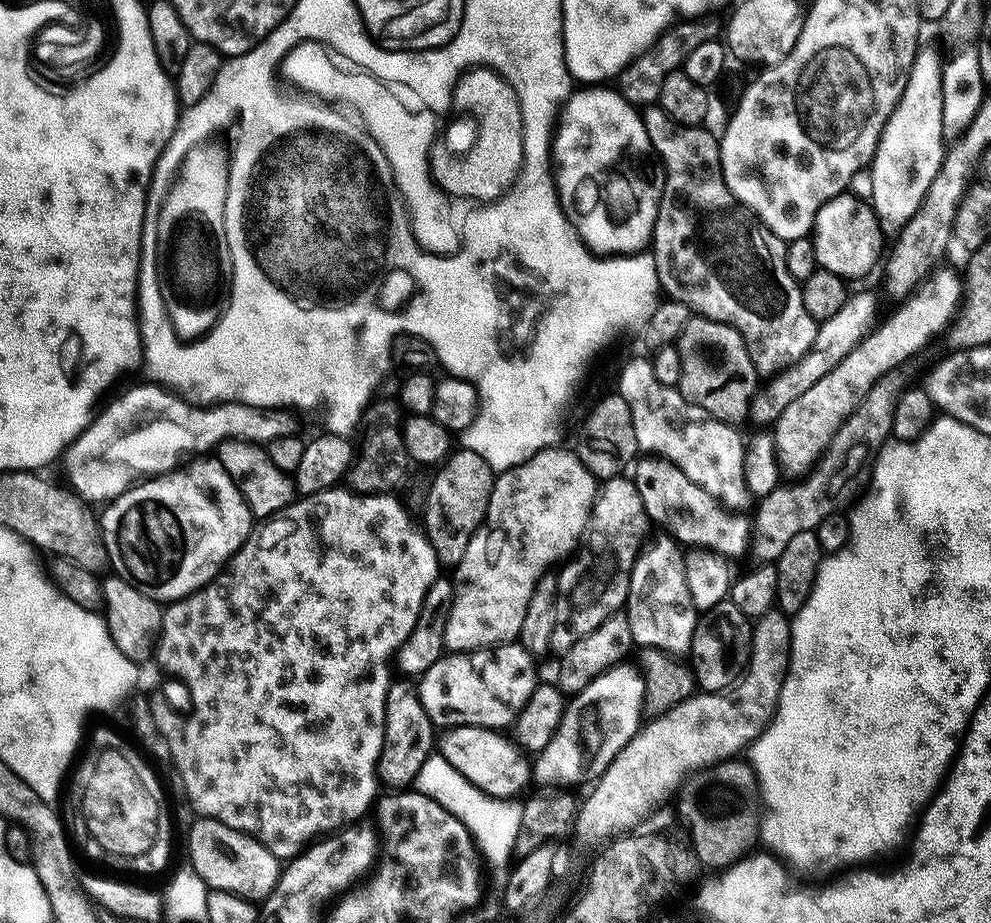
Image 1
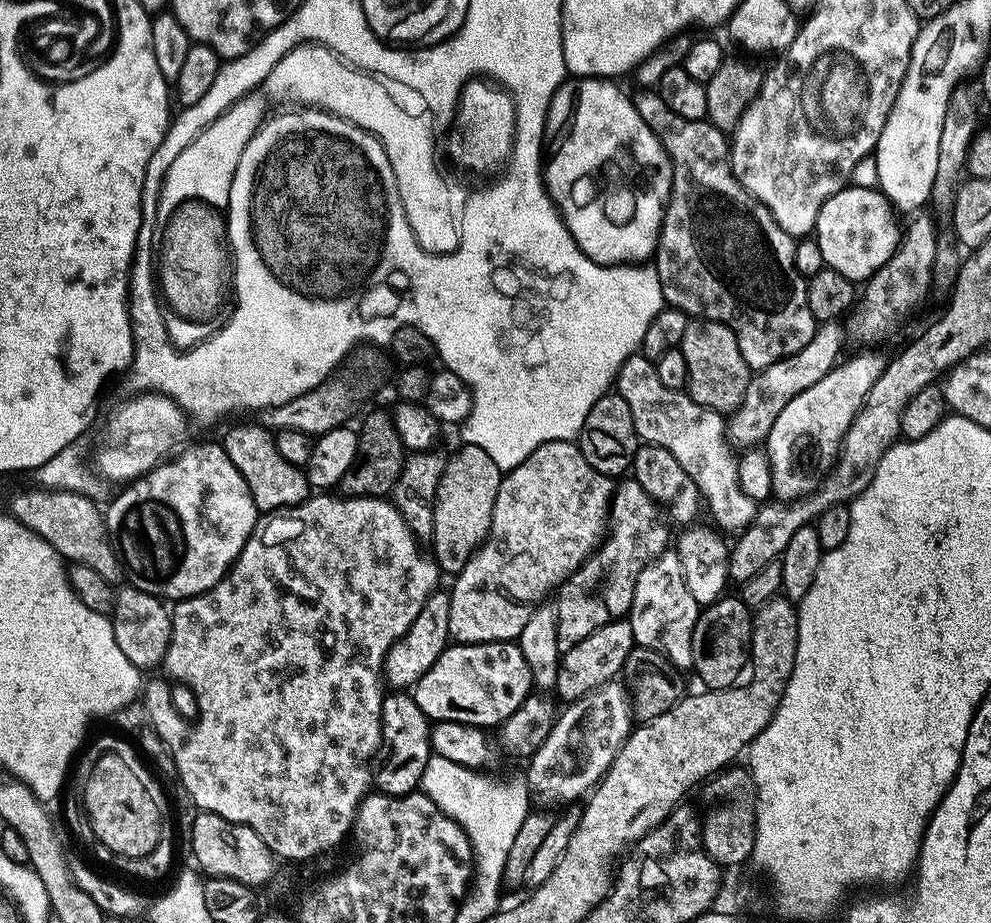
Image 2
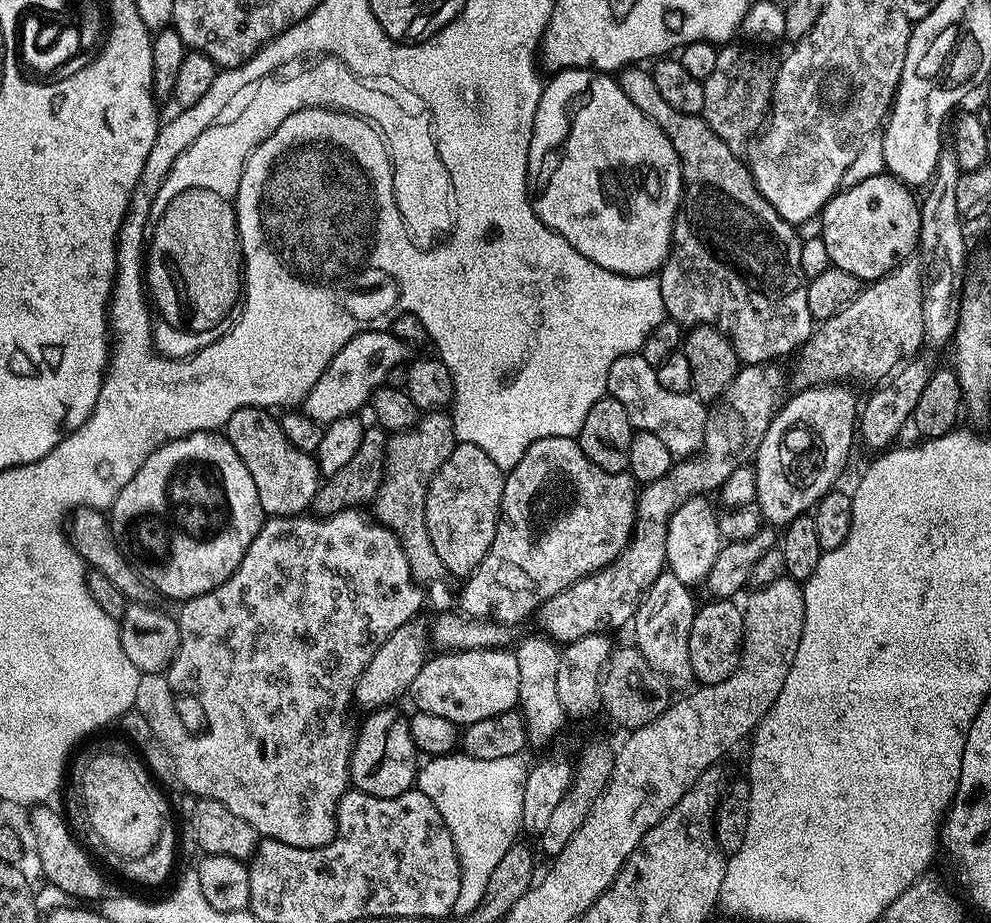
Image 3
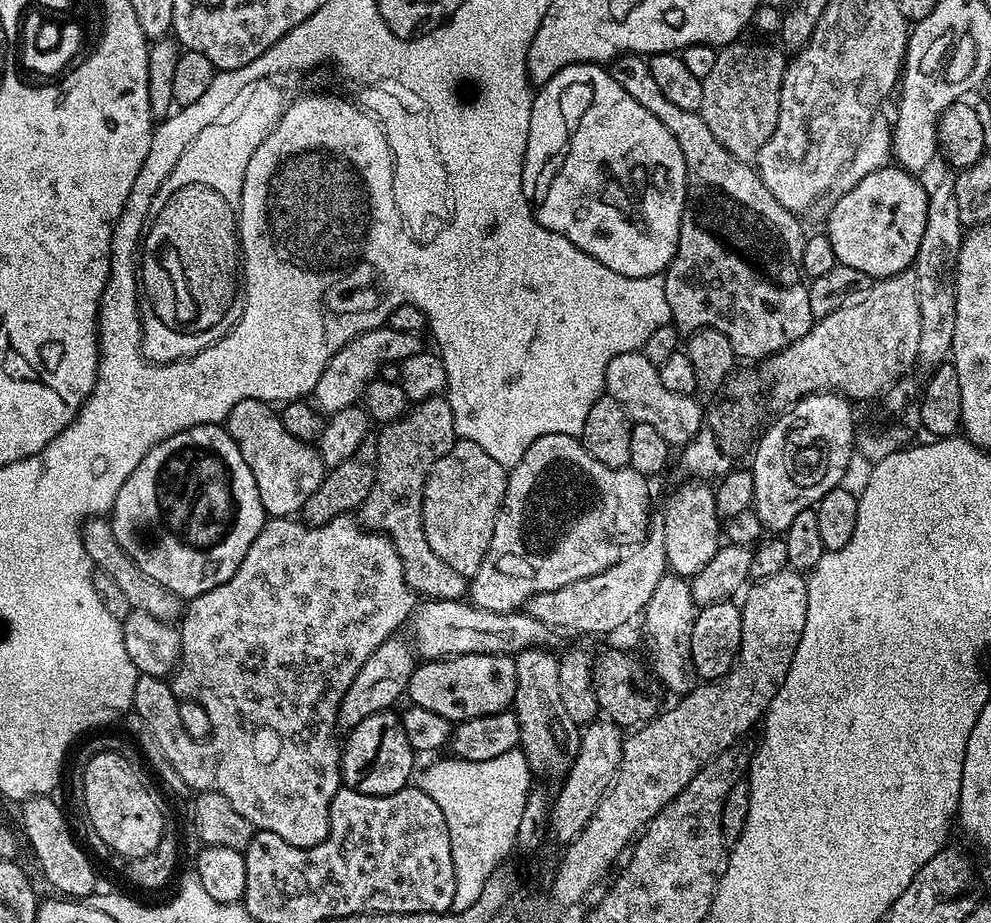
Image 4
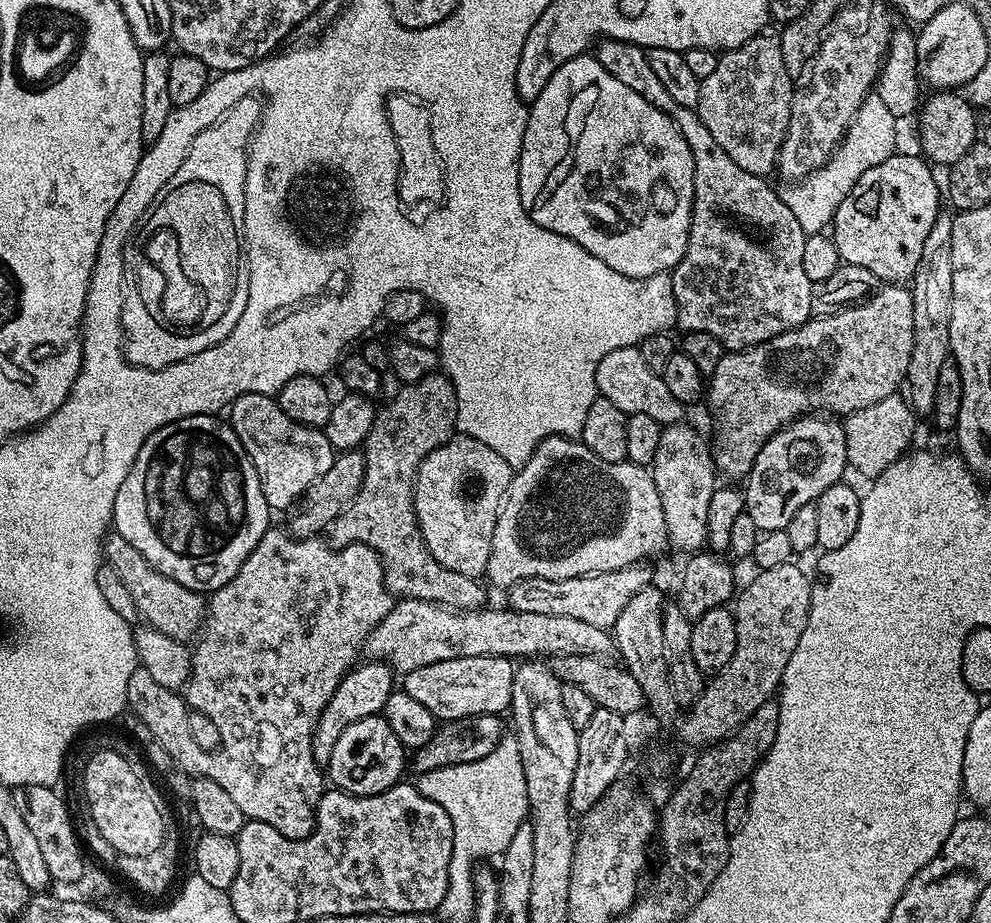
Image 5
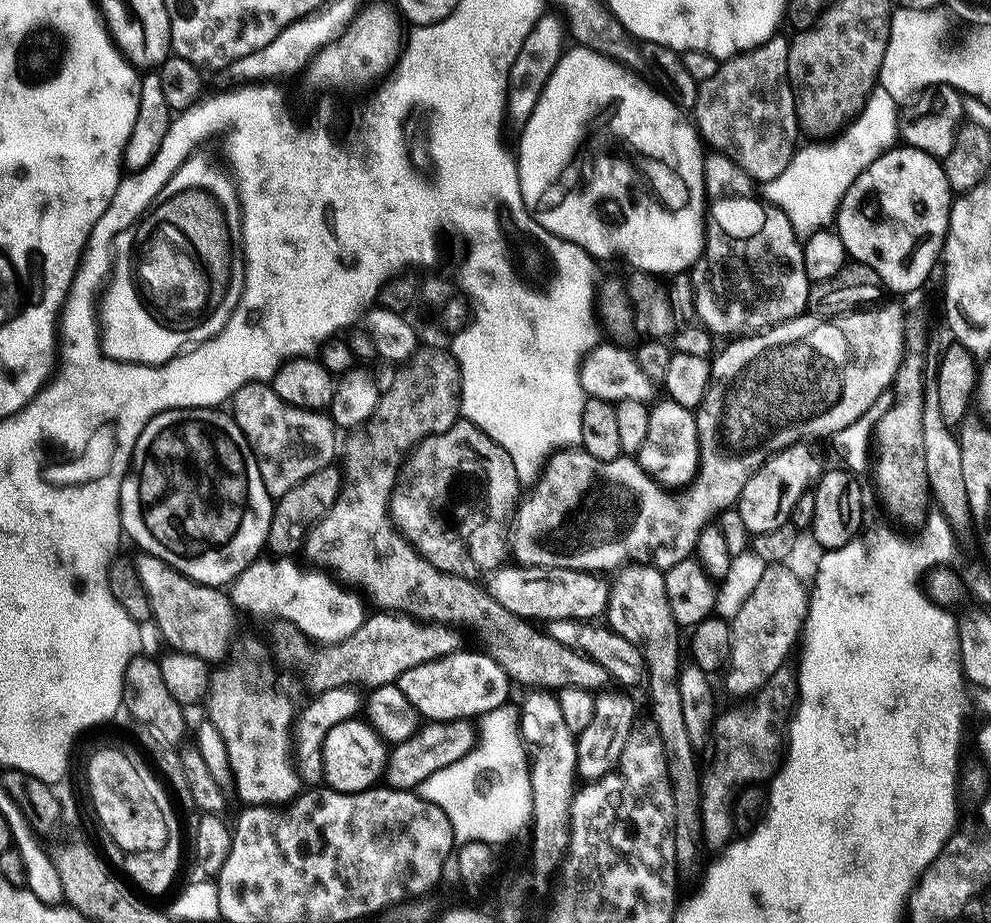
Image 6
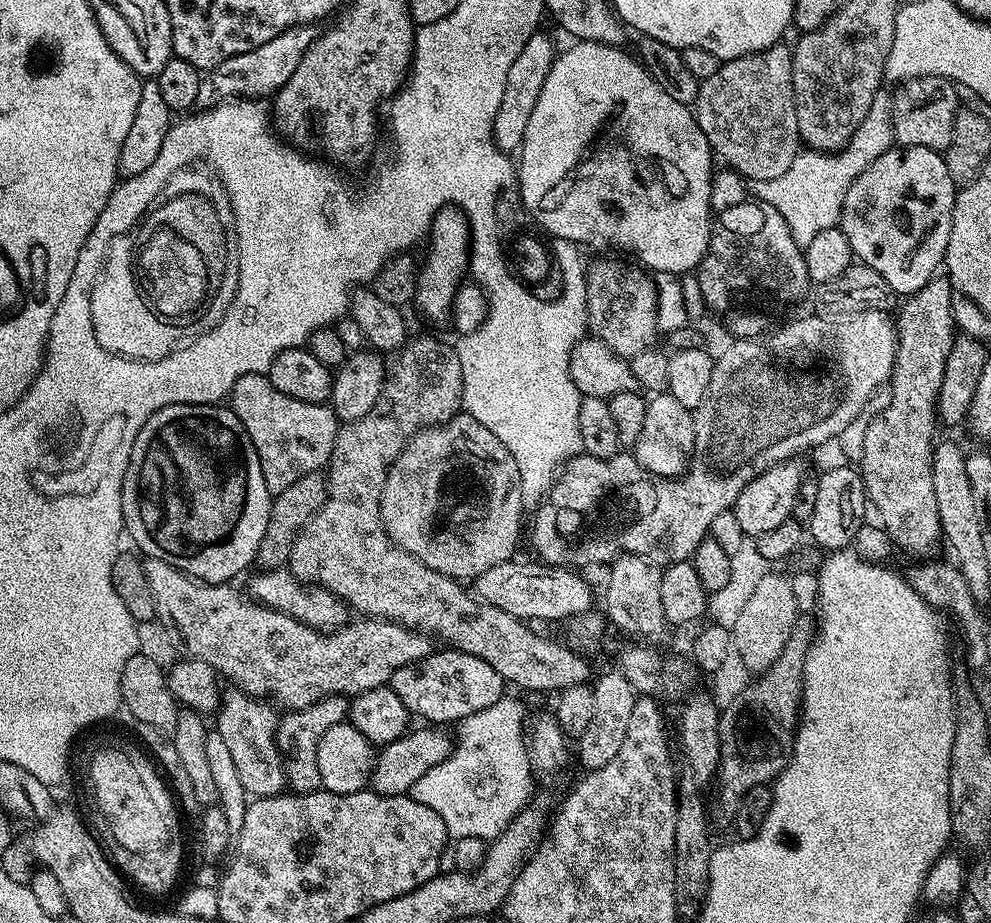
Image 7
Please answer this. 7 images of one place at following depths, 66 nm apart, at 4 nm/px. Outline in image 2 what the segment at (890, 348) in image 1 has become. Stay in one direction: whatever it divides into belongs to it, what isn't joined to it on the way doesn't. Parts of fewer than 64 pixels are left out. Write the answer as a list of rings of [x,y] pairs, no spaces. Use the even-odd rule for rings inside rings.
[[[852,356],[846,360],[837,363],[825,376],[818,378],[818,382],[810,386],[810,390],[802,390],[798,398],[786,402],[786,410],[778,414],[778,422],[774,422],[770,430],[766,451],[772,471],[772,496],[777,501],[803,500],[805,496],[811,496],[819,488],[839,457],[840,444],[844,440],[846,430],[850,430],[850,422],[854,422],[858,410],[864,404],[866,394],[872,389],[874,382],[878,382],[886,363],[885,357],[880,356]]]

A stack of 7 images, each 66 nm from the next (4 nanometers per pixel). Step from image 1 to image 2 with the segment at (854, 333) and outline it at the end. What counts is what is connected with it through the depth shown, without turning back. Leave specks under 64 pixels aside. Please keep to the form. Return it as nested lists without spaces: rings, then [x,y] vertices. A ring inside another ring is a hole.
[[[821,323],[810,338],[810,342],[806,342],[806,346],[802,346],[802,350],[759,369],[753,375],[746,386],[746,392],[739,406],[726,420],[727,439],[735,447],[737,444],[737,449],[747,450],[753,446],[763,445],[767,441],[774,422],[778,422],[778,414],[782,414],[782,410],[786,410],[786,402],[798,398],[798,394],[802,394],[802,390],[810,390],[810,386],[814,386],[814,382],[818,382],[818,378],[822,378],[831,368],[836,367],[841,359],[840,332],[842,336],[842,328],[839,323]]]

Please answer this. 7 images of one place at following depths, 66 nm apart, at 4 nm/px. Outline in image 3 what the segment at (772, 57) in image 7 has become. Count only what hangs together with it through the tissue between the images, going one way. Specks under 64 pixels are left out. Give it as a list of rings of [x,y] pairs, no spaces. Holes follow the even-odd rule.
[[[725,43],[719,49],[714,71],[710,78],[703,80],[706,102],[702,115],[710,130],[714,130],[714,134],[718,134],[732,152],[739,153],[747,149],[750,139],[761,129],[770,110],[774,60],[772,64],[766,53],[755,52],[736,43]]]

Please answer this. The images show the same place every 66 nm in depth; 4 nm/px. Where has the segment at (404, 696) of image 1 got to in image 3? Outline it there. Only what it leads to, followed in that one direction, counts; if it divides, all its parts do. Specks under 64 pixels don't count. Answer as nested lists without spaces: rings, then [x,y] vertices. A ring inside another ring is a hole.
[[[385,706],[369,711],[352,746],[351,783],[359,791],[378,798],[398,798],[398,794],[409,791],[416,782],[418,753],[412,737],[411,719],[398,709]]]

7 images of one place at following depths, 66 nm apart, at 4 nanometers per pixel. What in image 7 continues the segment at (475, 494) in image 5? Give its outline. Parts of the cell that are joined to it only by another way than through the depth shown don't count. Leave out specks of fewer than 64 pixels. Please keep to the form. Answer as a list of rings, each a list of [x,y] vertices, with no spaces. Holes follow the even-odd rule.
[[[464,410],[457,412],[454,418],[450,418],[444,424],[439,424],[433,428],[424,428],[416,433],[412,441],[402,450],[402,454],[398,454],[398,458],[390,466],[384,489],[386,492],[382,492],[380,502],[386,502],[386,494],[388,494],[388,508],[386,508],[386,504],[380,504],[380,517],[384,523],[384,529],[388,531],[388,536],[402,550],[406,550],[410,555],[418,554],[420,560],[420,552],[424,552],[424,550],[428,550],[428,552],[456,552],[454,548],[464,546],[466,542],[468,542],[468,546],[472,546],[468,552],[466,550],[460,552],[462,556],[458,558],[458,564],[454,564],[454,572],[456,572],[456,580],[458,581],[474,582],[482,574],[486,574],[486,570],[490,570],[490,566],[505,564],[507,560],[511,560],[517,555],[516,543],[520,540],[520,522],[523,518],[525,521],[526,518],[526,505],[522,498],[518,465],[514,462],[514,455],[510,454],[510,450],[486,426],[476,421],[474,417],[469,416]]]

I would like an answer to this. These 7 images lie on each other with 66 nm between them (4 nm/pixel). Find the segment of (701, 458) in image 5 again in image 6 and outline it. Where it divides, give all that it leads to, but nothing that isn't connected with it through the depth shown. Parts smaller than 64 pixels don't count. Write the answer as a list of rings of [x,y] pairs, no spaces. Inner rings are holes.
[[[667,398],[655,403],[650,410],[650,427],[646,442],[638,454],[638,465],[647,474],[649,481],[655,482],[661,489],[674,490],[683,484],[683,488],[691,485],[700,469],[695,411],[686,406],[678,406],[678,402]]]

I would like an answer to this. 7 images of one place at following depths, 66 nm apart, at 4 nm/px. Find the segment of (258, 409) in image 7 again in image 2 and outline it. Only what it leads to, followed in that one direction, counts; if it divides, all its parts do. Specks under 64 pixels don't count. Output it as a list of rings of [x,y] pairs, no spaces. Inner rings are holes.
[[[257,422],[251,424],[236,424],[222,439],[222,447],[234,462],[238,474],[246,482],[250,494],[254,498],[257,509],[261,513],[271,514],[277,510],[294,508],[304,503],[310,495],[308,479],[304,477],[304,468],[298,464],[291,464],[278,454],[276,437],[269,429]]]

